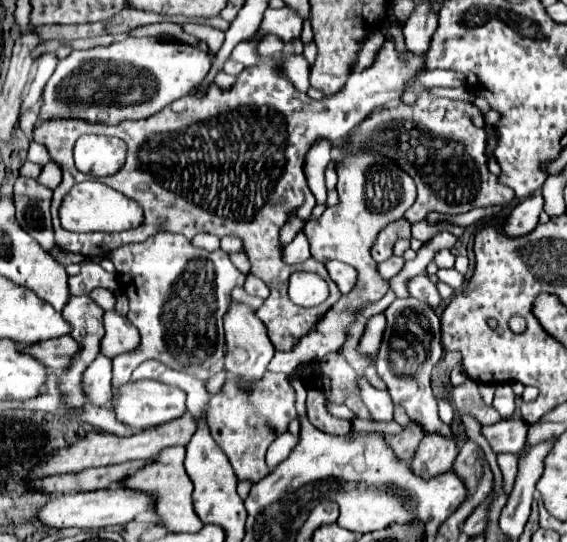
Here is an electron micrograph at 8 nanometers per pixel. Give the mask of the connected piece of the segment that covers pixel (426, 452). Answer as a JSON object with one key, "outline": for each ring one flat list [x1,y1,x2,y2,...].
{"outline":[[427,434,419,444,415,458,411,460,411,470,415,470,415,474,419,474,421,478,433,478,451,470,457,454,459,446,453,440,439,434]]}

